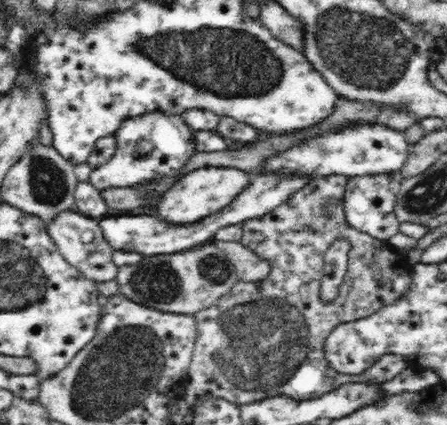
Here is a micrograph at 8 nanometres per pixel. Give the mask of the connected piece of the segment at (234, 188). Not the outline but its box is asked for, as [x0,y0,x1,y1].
[155,166,252,225]

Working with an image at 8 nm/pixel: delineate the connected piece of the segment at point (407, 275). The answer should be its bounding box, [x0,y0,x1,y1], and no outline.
[183,175,412,405]

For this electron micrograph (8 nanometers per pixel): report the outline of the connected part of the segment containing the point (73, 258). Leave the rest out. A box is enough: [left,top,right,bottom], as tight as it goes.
[46,210,117,282]

